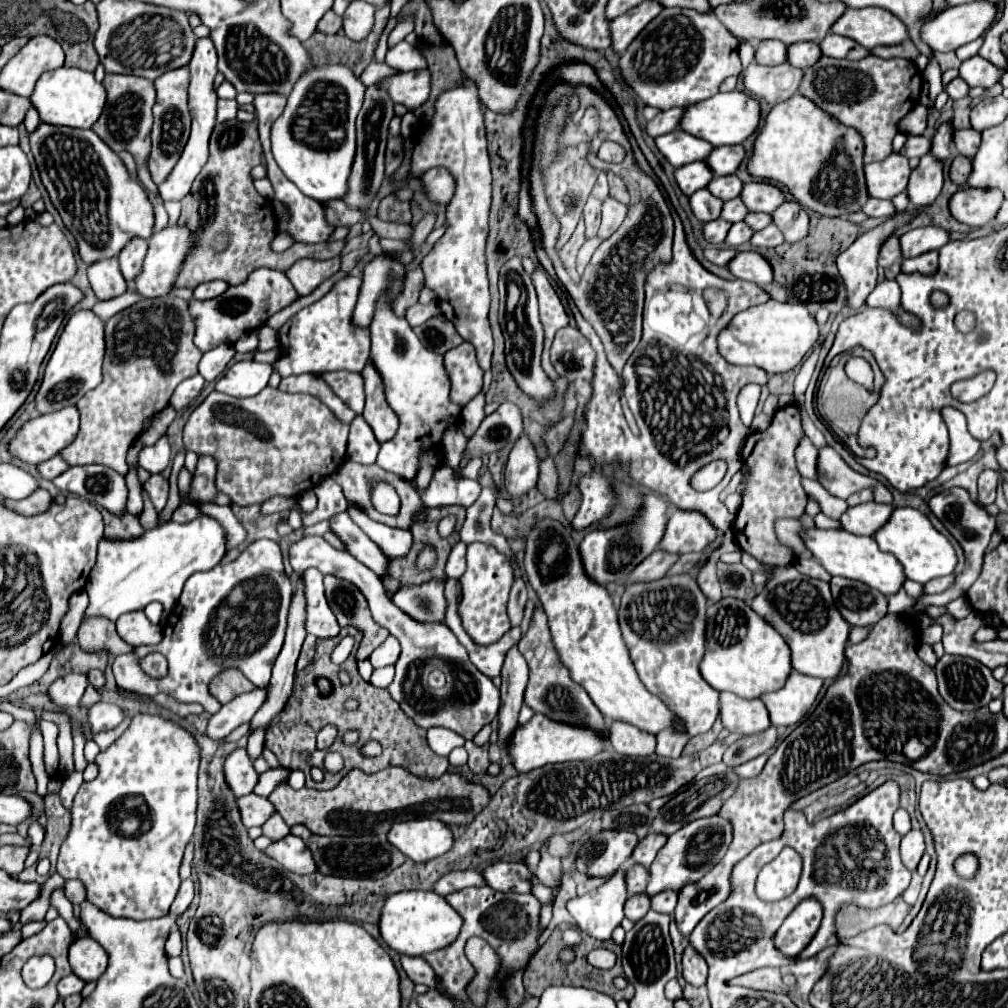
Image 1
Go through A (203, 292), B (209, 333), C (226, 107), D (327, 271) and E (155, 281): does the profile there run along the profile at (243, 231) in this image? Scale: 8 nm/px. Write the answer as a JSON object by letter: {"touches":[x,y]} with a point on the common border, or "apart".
{"A":{"touches":[212,279]},"B":{"touches":[255,269]},"C":{"touches":[226,120]},"D":{"touches":[313,258]},"E":{"touches":[185,251]}}

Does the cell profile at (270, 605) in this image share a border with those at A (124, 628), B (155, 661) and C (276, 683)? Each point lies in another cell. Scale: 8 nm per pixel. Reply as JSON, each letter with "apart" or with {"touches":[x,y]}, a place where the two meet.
{"A":{"touches":[149,646]},"B":{"touches":[144,673]},"C":{"touches":[283,641]}}

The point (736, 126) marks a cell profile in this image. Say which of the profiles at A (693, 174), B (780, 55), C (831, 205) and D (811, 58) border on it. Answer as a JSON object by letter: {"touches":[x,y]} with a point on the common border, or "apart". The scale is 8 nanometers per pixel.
{"A":"apart","B":"apart","C":{"touches":[758,128]},"D":"apart"}

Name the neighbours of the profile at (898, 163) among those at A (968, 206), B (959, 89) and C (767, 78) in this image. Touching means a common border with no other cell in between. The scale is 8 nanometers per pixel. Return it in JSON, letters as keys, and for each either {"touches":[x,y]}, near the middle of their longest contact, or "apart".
{"A":"apart","B":"apart","C":"apart"}

